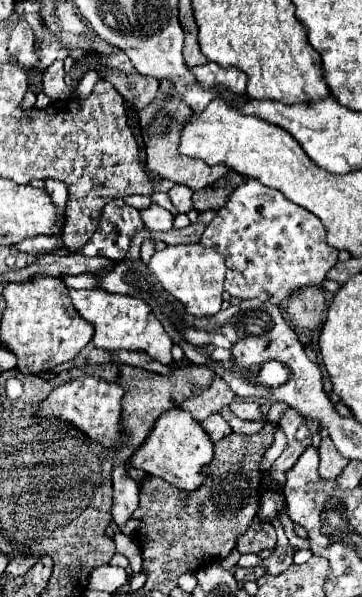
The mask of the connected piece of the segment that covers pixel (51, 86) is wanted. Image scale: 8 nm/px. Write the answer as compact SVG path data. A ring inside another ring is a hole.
M56 60L42 76L42 92L52 100L68 100L74 94L72 86L64 82L64 62Z

